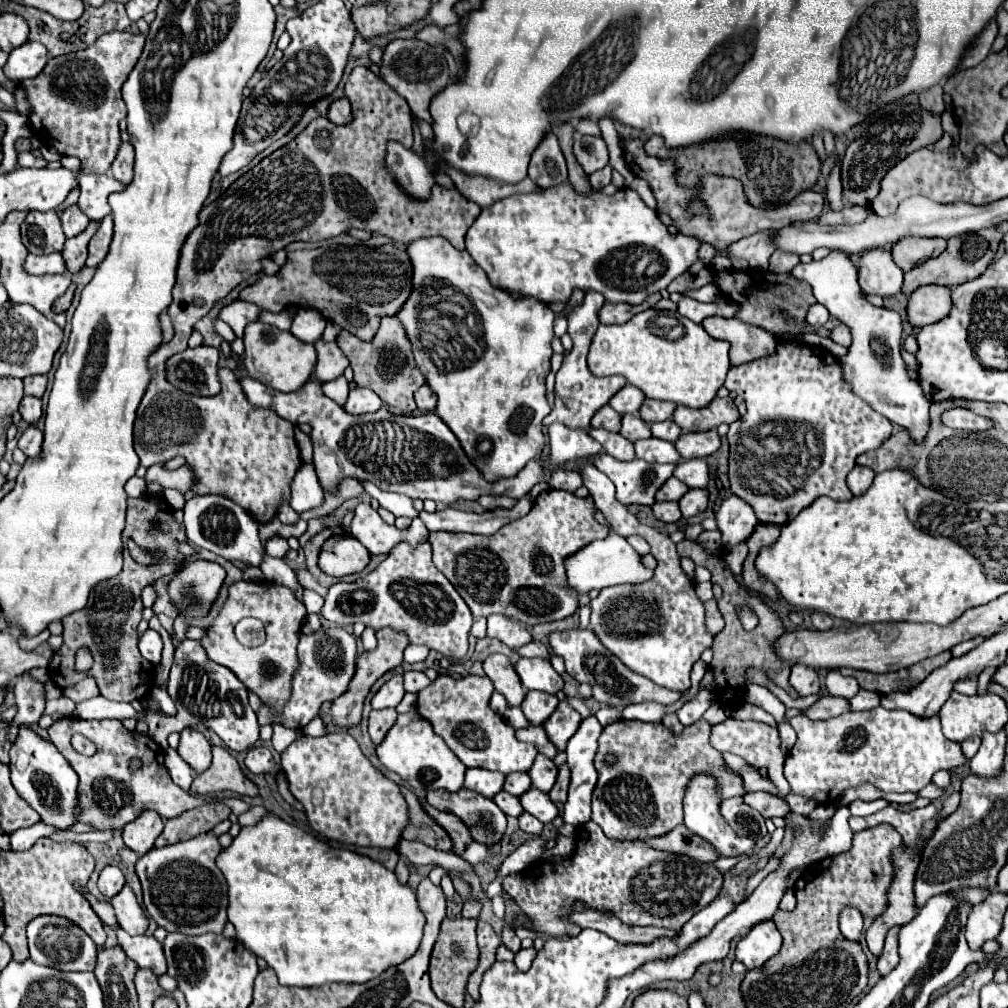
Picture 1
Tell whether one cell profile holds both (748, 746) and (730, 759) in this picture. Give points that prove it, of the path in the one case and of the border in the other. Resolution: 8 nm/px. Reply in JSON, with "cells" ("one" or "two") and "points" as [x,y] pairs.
{"cells":"two","points":[[721,753],[735,754],[736,756],[743,758],[743,761],[748,762],[750,766],[755,766],[758,769]]}

